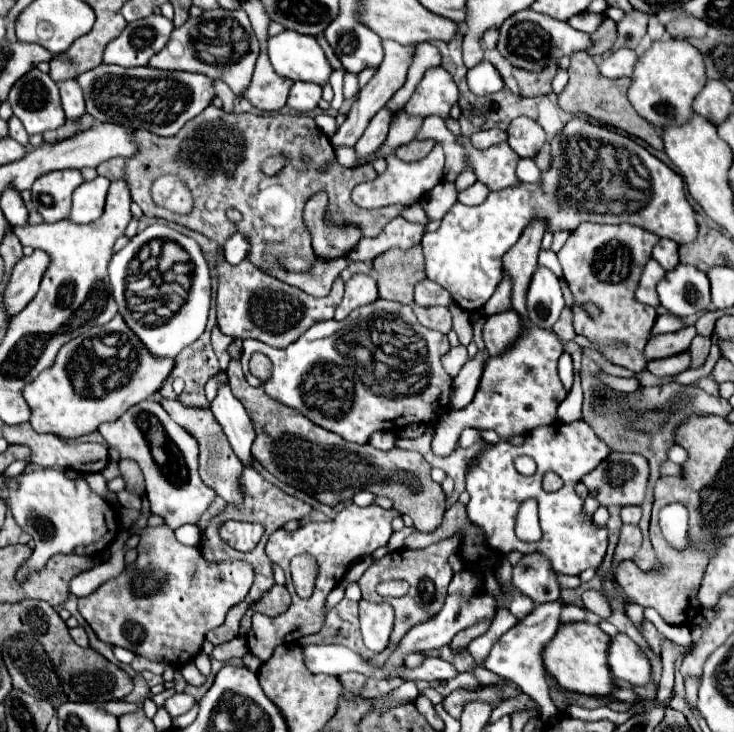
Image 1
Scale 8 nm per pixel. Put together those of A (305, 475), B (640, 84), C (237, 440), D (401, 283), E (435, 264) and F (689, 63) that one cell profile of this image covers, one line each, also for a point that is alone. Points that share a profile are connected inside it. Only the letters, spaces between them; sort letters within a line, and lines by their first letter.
A
B F
C
D
E

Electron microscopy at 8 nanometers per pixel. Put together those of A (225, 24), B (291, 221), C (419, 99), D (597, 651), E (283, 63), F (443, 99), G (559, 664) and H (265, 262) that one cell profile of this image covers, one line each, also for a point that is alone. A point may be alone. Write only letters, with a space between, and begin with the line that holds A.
A
B H
C F
D G
E

